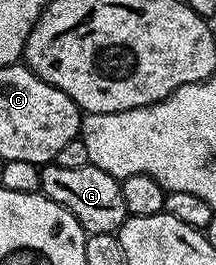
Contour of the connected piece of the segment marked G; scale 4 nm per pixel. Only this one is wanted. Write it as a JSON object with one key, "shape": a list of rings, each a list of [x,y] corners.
{"shape":[[[51,162],[41,166],[39,194],[45,195],[50,201],[62,205],[84,227],[88,235],[106,233],[111,235],[119,232],[120,227],[128,218],[126,201],[122,201],[120,180],[105,171],[102,167],[87,166],[82,169],[62,169],[62,165]]]}

